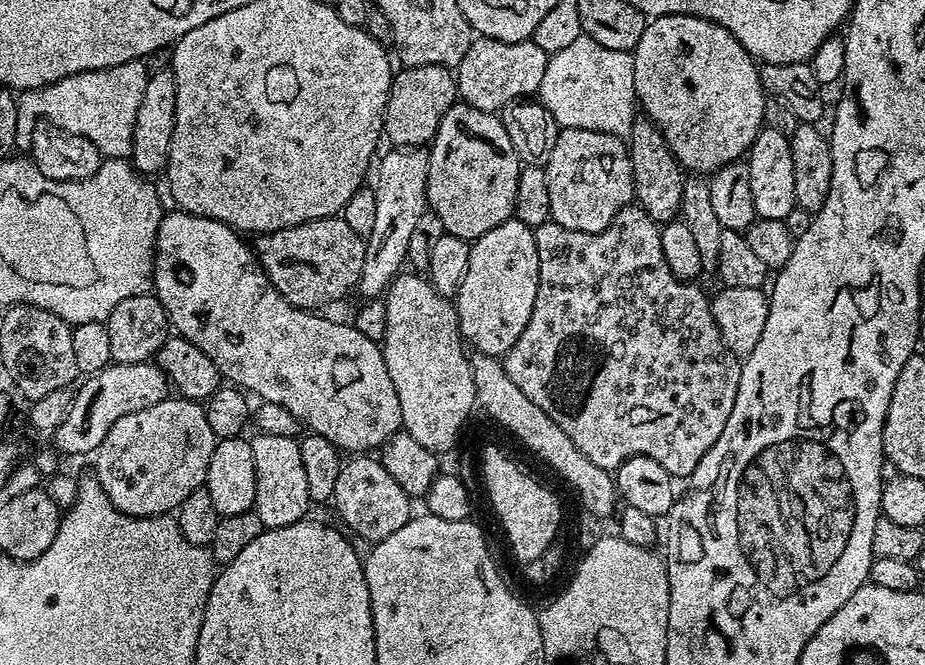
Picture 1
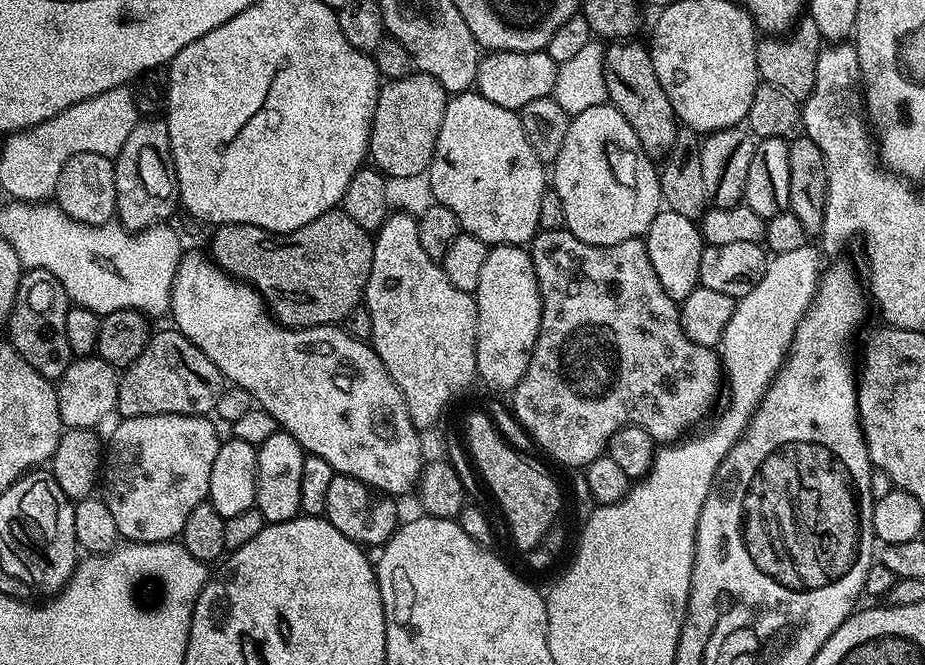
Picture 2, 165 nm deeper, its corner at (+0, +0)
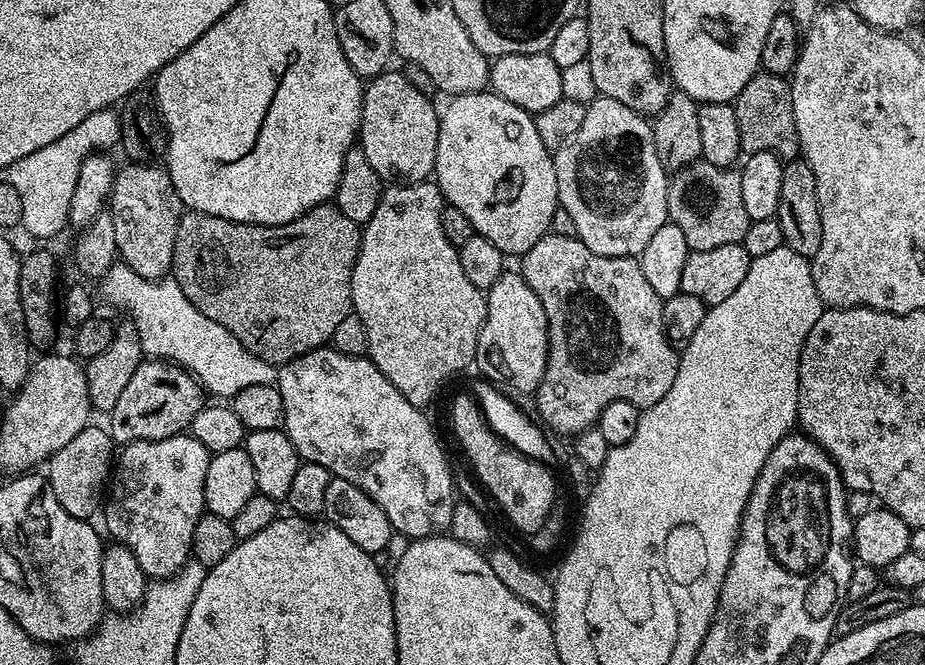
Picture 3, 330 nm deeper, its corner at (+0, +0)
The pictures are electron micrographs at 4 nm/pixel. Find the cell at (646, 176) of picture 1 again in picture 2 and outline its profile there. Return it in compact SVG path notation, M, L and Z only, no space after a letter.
M629 38L612 42L604 49L604 77L608 100L630 122L634 134L638 134L638 142L653 158L663 158L674 146L674 138L678 131L678 121L674 114L674 106L670 106L670 98L666 98L666 90L662 90L662 82L658 82L658 74L654 74L652 53L647 47L635 44Z

